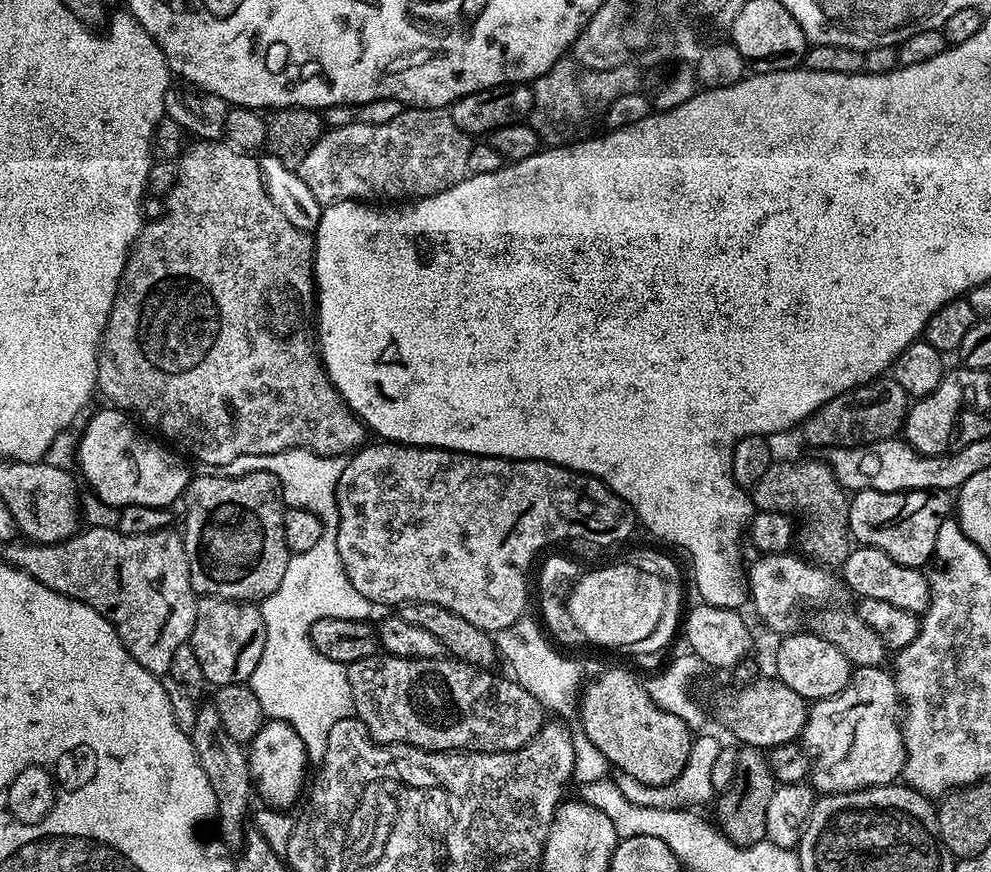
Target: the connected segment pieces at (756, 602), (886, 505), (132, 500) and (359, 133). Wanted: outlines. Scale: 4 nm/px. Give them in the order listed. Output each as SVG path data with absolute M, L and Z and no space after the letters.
M791 551L779 552L773 556L764 554L756 560L747 569L746 575L748 577L748 590L750 593L751 607L756 607L756 612L760 615L760 620L772 632L780 632L779 634L791 634L801 627L800 615L804 612L806 604L816 604L820 606L825 603L824 600L828 596L828 591L832 588L832 580L829 569L821 566L803 555L795 554L792 556Z
M937 488L913 492L862 490L849 499L848 531L857 545L882 550L882 554L890 554L890 558L902 562L902 566L923 569L933 559L938 529L953 512L951 491L943 492Z
M104 406L101 412L94 413L76 448L79 479L83 483L85 480L89 490L114 510L130 506L171 509L172 503L177 503L188 490L189 465L184 465L171 447L151 435L143 436L139 430L137 421L115 406Z
M405 107L398 118L381 124L351 124L328 128L323 136L310 146L310 154L299 166L302 182L322 206L337 202L415 202L425 196L436 196L460 183L469 175L466 166L470 137L456 125L448 108Z

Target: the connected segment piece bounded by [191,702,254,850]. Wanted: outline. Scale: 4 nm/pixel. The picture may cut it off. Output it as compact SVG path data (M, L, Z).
M201 703L196 712L194 730L191 733L192 745L202 770L206 770L206 778L210 778L210 790L214 790L218 835L229 850L239 850L244 844L244 819L248 816L252 796L254 800L254 781L248 765L248 754L245 745L230 738L215 703Z

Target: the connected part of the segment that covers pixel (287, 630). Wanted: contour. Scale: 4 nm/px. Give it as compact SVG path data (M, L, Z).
M292 448L276 455L243 455L234 458L233 462L224 463L218 470L224 477L242 477L258 471L274 474L280 483L281 501L289 508L309 510L318 515L323 524L323 536L317 545L302 554L289 555L286 574L282 574L278 590L259 601L266 646L262 650L262 658L258 658L258 666L254 666L250 681L265 717L294 726L312 762L323 760L326 738L334 722L342 722L342 718L354 712L347 667L326 658L326 654L318 654L312 641L315 621L343 616L348 610L349 578L338 554L340 515L336 496L338 480L346 464L347 461L340 456L324 456L305 448Z

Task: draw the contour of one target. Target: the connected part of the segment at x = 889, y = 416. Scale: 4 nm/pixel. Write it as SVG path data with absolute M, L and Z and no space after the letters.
M877 378L830 398L830 402L805 418L802 425L804 440L821 450L833 446L857 448L863 444L877 444L879 440L890 440L903 429L909 407L910 397L898 382L891 378Z

